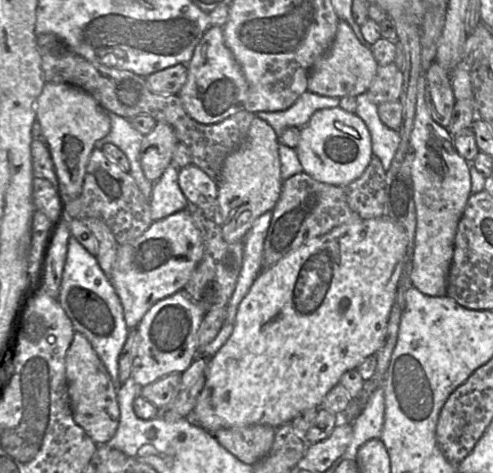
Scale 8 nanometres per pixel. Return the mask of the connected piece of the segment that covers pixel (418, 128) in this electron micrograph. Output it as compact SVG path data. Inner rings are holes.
M425 73L417 83L413 129L410 135L411 176L416 209L416 231L411 265L411 284L421 293L447 295L448 275L454 254L454 240L459 221L471 193L470 164L455 149L454 137L447 127L437 124L425 102Z

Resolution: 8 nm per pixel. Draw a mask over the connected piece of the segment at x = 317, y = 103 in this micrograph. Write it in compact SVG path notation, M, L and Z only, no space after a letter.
M305 91L285 111L258 112L256 117L268 123L275 131L278 138L287 127L301 128L308 123L317 110L338 107L340 98L321 96L310 91Z

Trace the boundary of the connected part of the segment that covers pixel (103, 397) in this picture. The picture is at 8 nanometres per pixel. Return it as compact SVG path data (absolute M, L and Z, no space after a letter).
M75 331L66 353L65 371L74 421L97 445L107 444L113 438L120 419L117 386L88 339L80 332Z

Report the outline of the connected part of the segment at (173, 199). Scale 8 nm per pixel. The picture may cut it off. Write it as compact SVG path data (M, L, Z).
M169 165L162 177L154 183L150 199L152 221L159 221L190 205L178 182L179 168Z

